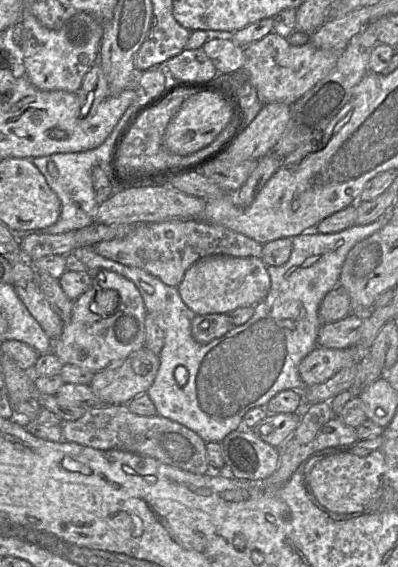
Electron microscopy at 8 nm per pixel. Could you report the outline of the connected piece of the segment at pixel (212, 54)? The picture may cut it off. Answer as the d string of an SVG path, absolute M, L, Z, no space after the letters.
M208 40L202 50L212 60L218 74L230 74L244 68L244 48L232 40Z

